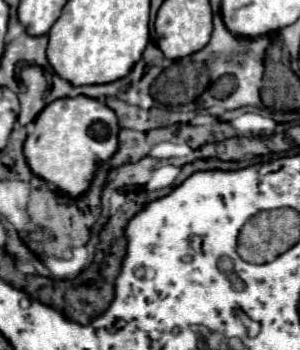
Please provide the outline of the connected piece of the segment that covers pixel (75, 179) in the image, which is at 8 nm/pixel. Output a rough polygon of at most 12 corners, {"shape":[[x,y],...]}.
{"shape":[[58,98],[24,142],[32,172],[76,198],[118,148],[116,114]]}

